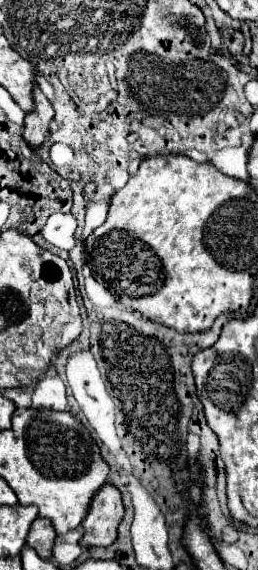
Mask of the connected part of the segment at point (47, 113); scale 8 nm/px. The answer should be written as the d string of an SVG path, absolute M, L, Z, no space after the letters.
M34 85L34 111L26 113L24 119L24 139L30 147L38 147L46 141L48 135L48 123L54 117L54 109L46 95L40 91L38 85Z

